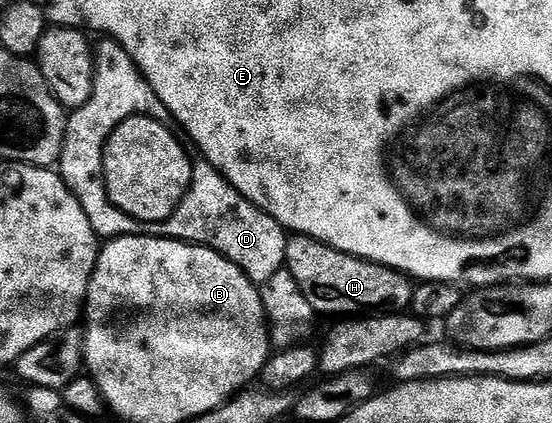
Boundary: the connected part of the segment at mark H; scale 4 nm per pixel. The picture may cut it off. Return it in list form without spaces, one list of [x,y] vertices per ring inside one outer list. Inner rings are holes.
[[[294,235],[286,243],[286,270],[300,283],[300,291],[312,303],[315,314],[342,313],[338,315],[381,315],[401,313],[410,309],[414,294],[411,278],[398,269],[365,261],[336,251],[330,245],[311,237]]]

